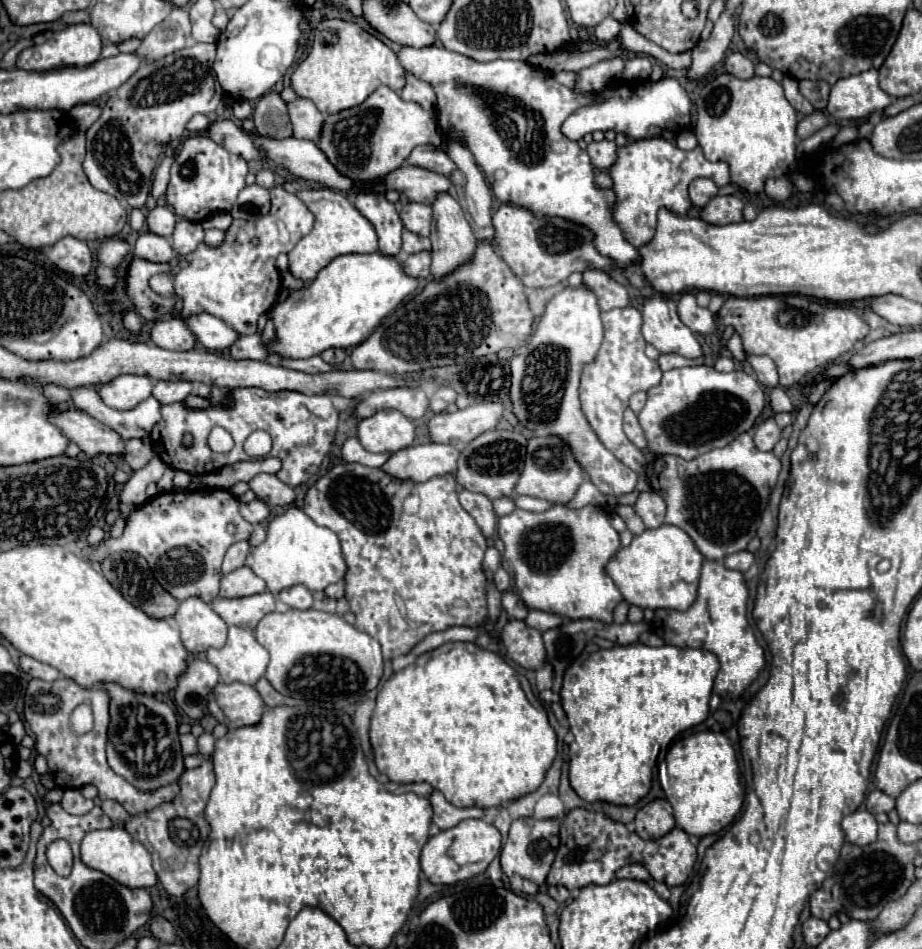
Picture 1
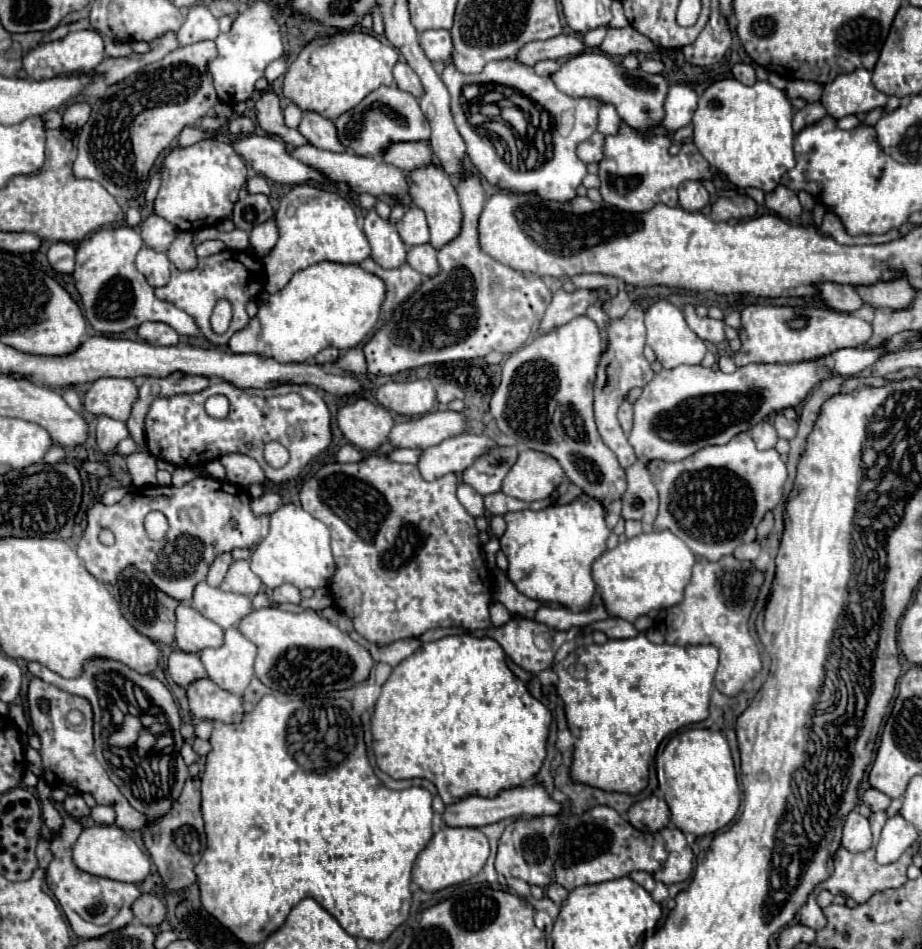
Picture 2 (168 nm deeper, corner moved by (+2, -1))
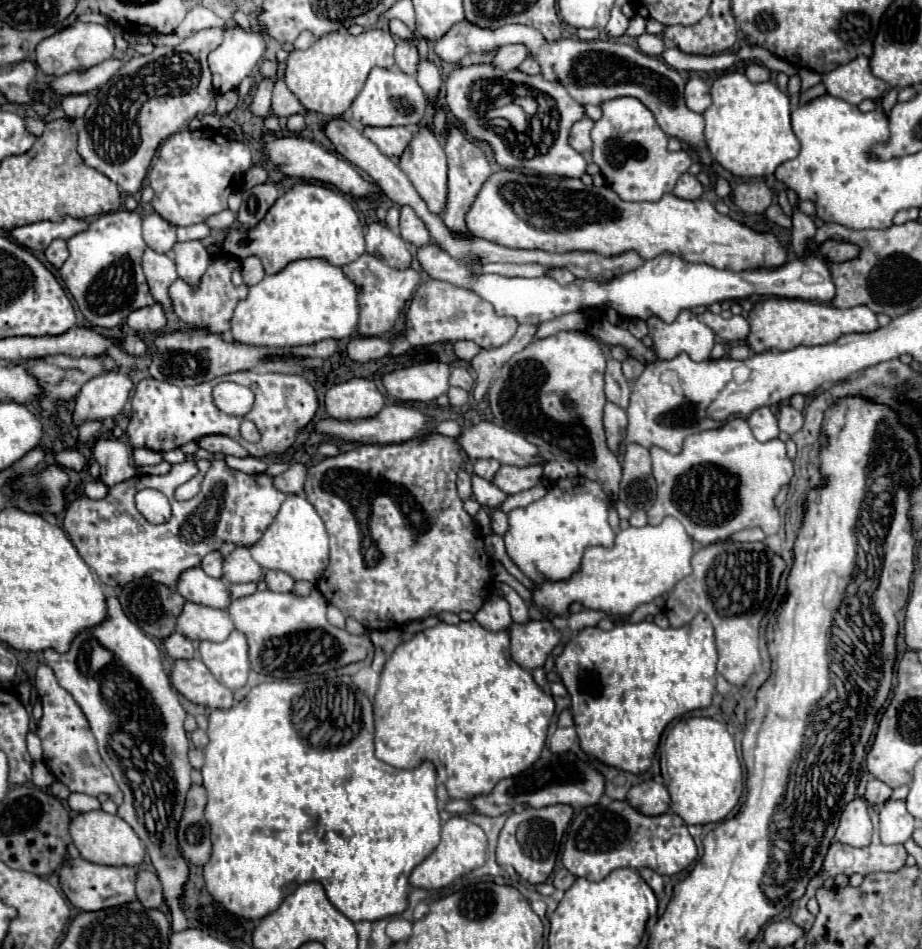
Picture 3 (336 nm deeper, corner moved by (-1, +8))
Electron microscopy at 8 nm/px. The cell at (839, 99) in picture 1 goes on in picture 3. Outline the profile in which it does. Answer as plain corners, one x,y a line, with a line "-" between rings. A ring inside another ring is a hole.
858,56
856,60
834,68
824,74
822,82
830,96
836,96
848,104
860,104
866,98
880,100
888,90
886,82
870,72
866,56

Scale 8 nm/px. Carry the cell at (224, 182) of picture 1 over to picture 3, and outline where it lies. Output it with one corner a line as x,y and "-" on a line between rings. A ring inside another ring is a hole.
184,130
172,134
158,150
156,154
156,164
152,166
148,180
154,190
152,198
152,208
170,224
174,226
190,226
204,222
208,216
218,214
228,208
228,196
230,192
236,192
242,186
244,172
252,166
252,152
244,142
226,138
218,130

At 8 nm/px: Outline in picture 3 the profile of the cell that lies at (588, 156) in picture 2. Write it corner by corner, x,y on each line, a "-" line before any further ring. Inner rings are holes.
582,118
578,120
572,130
570,130
570,146
576,150
576,152
586,152
592,148
592,140
590,140
590,130
592,130
592,124
594,120
590,118

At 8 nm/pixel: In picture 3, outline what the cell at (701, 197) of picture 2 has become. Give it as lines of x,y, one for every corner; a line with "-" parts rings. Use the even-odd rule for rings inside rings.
682,174
680,180
676,182
674,190
672,190
674,196
680,196
684,200
698,200
702,196
702,184
698,182
696,176
692,174

